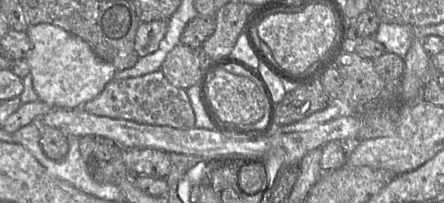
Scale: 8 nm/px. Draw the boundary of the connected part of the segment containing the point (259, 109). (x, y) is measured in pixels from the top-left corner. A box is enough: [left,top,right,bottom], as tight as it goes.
[207,68,270,127]

